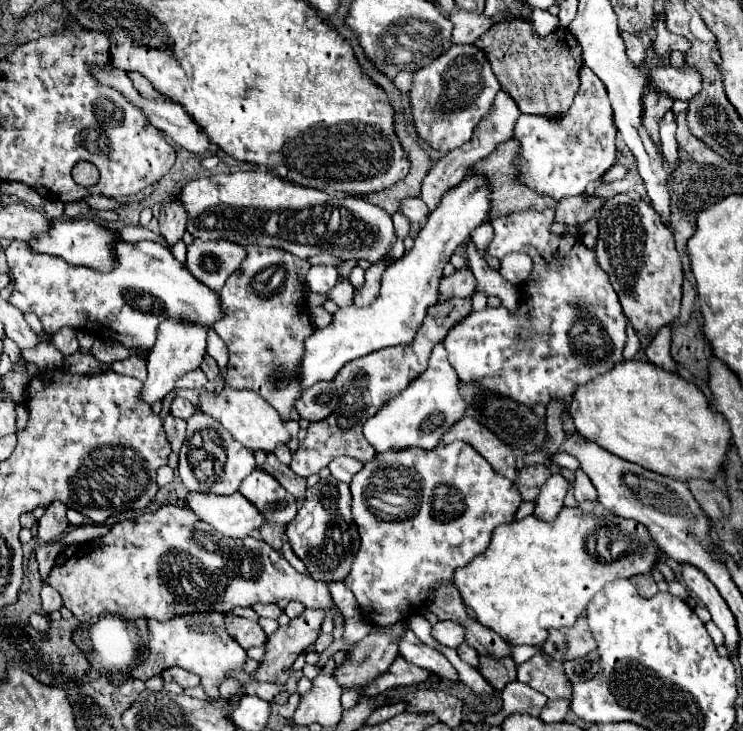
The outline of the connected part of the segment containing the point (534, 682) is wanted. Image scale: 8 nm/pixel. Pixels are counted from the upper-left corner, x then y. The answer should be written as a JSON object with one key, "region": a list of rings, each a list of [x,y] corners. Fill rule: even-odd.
{"region":[[[540,654],[518,666],[518,680],[530,688],[546,694],[548,698],[570,698],[572,686],[562,672],[562,664],[556,660],[546,662]]]}

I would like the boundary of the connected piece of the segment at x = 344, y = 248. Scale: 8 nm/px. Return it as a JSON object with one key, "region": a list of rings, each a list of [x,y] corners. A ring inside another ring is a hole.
{"region":[[[262,170],[202,176],[198,180],[184,184],[180,192],[180,200],[184,208],[188,208],[186,230],[194,238],[202,238],[202,240],[222,238],[222,240],[230,240],[244,246],[266,244],[266,246],[282,248],[298,258],[310,258],[310,256],[318,256],[326,252],[344,260],[362,258],[362,260],[368,260],[370,264],[376,264],[384,254],[388,254],[396,242],[392,216],[384,208],[374,206],[358,196],[334,196],[334,194],[318,192],[314,188],[302,188],[298,184],[286,182],[280,176],[274,176]]]}

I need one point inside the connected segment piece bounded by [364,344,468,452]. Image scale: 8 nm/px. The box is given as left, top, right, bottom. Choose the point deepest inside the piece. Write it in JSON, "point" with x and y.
{"point":[422,414]}

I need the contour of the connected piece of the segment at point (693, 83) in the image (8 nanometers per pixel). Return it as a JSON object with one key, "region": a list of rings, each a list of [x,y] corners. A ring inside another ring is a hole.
{"region":[[[662,66],[658,70],[652,72],[650,84],[658,86],[660,90],[666,90],[666,94],[670,94],[670,98],[674,100],[690,100],[696,94],[700,94],[702,90],[702,74],[698,72],[698,68],[694,66],[682,66],[682,68],[674,68],[674,66]]]}

